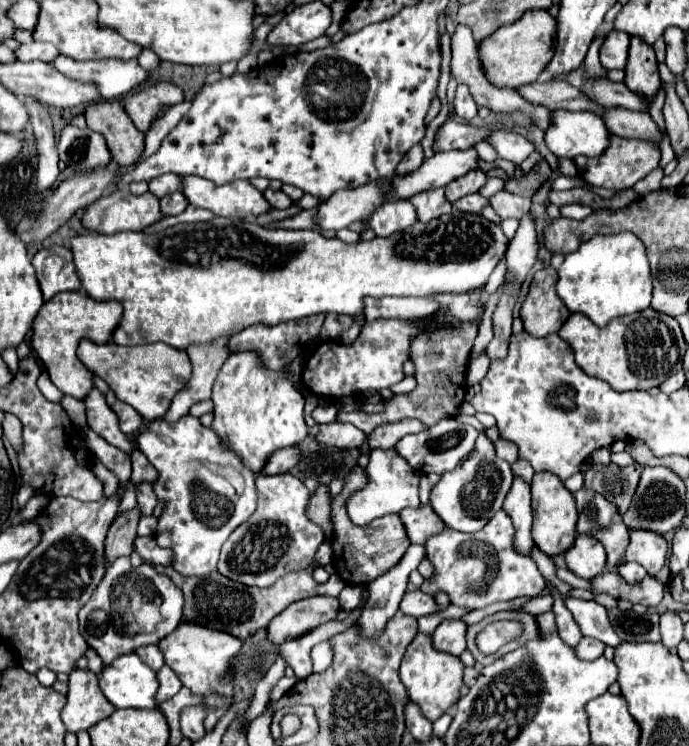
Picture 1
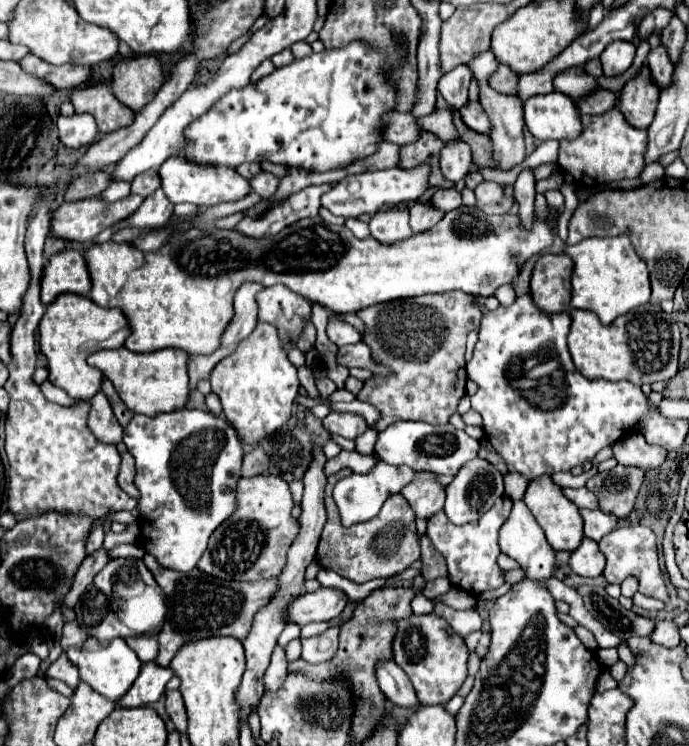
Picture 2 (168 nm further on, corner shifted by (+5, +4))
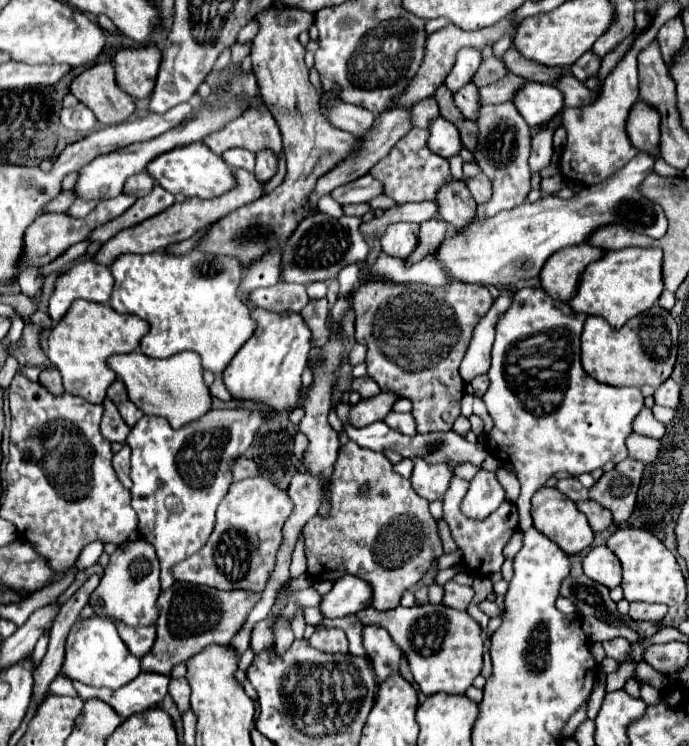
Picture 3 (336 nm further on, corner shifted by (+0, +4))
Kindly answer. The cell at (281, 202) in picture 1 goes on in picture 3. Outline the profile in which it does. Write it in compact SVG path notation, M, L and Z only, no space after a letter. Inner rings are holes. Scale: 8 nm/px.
M259 151L255 165L255 177L259 179L259 183L267 183L275 173L277 173L277 157L271 151Z

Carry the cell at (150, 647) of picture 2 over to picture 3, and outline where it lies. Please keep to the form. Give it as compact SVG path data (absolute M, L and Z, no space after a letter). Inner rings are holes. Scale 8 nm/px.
M117 625L117 631L121 635L121 639L125 641L125 645L129 647L129 651L137 657L145 655L153 643L155 643L155 627L125 627L125 625Z

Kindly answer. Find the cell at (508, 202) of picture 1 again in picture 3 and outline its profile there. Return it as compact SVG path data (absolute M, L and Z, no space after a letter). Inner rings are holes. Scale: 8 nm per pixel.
M485 175L467 179L467 189L471 191L477 205L483 205L483 203L487 203L487 199L491 199L491 181Z

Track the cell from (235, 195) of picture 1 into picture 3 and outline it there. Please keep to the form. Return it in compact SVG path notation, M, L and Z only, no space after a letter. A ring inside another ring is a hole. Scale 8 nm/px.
M197 141L185 147L177 147L173 151L167 151L159 157L155 157L147 165L149 175L157 179L157 183L167 189L173 195L185 195L185 197L199 197L199 199L215 199L217 195L223 195L235 187L235 175L227 163L219 155L215 155L205 143Z

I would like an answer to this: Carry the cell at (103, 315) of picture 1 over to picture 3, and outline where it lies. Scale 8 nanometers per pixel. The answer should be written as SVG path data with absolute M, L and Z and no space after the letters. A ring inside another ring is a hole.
M79 299L79 303L73 303L71 311L49 331L47 357L61 371L67 393L79 395L89 403L103 403L107 387L115 381L115 373L107 367L107 357L135 351L147 331L147 321L137 315L119 315L109 305ZM75 385L81 385L81 389L75 389Z

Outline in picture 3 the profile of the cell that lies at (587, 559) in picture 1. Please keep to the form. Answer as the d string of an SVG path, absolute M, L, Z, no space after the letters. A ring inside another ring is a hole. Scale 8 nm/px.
M605 545L593 547L583 559L583 573L593 581L613 589L621 583L621 563Z

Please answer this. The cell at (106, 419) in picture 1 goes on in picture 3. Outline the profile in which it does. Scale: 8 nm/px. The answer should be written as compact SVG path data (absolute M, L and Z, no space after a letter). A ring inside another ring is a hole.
M105 399L103 407L105 407L105 413L103 413L103 419L101 419L101 435L105 439L109 439L109 441L125 443L125 439L127 439L131 429L121 419L121 415L119 415L117 407L111 403L111 399Z

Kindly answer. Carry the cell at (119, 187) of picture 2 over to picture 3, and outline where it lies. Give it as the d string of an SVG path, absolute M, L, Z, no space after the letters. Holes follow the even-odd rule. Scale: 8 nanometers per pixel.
M77 199L71 209L67 213L71 213L73 217L85 217L89 211L93 211L97 207L99 201L85 201L85 199Z

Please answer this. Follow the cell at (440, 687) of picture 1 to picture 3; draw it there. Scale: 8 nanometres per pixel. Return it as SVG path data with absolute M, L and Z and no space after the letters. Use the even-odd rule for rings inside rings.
M415 605L415 607L395 607L389 611L375 611L367 607L357 613L363 625L375 623L387 627L393 643L409 661L409 669L415 683L425 695L451 693L461 695L481 673L483 665L483 639L481 627L471 619L467 611L449 609L445 605Z

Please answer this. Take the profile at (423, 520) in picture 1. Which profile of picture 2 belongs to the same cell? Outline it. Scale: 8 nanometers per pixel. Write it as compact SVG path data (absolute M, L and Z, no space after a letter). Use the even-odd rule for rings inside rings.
M426 471L416 473L414 479L400 493L410 501L410 507L414 509L416 517L424 519L430 519L436 511L440 511L446 499L444 485L440 485L436 475Z

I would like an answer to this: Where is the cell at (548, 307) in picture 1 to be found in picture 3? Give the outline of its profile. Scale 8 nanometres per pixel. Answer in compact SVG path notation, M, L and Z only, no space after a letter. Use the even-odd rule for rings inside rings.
M581 243L579 247L567 247L567 251L551 255L551 259L547 259L541 271L541 289L547 291L553 299L571 301L577 293L583 269L591 261L597 261L601 255L601 249L589 247L587 243Z

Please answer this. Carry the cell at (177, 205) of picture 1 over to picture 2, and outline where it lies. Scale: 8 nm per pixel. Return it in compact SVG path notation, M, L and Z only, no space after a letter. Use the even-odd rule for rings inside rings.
M158 189L158 191L154 191L152 195L148 195L144 199L142 207L138 207L138 211L134 215L130 215L128 219L122 219L122 221L114 223L114 227L116 229L126 229L126 227L154 229L154 227L162 227L172 217L172 213L174 213L172 209L174 209L174 205Z

